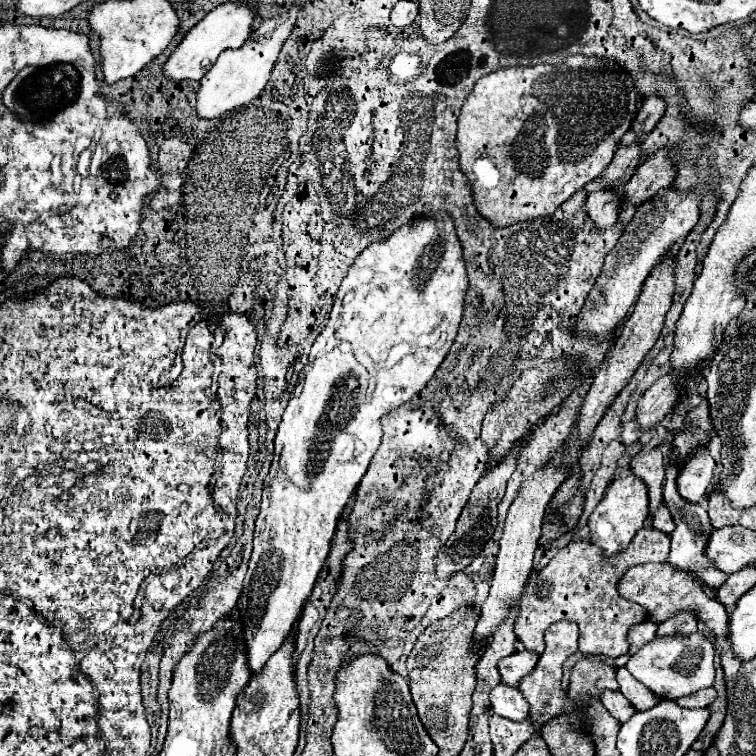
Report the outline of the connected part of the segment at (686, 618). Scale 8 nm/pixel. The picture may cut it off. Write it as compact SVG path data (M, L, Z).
M678 612L672 618L664 620L658 624L658 636L666 636L666 634L690 634L696 632L696 616L694 612Z

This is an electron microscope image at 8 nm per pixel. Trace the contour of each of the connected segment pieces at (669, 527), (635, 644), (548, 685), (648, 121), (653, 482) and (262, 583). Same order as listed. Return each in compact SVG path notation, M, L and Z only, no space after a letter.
M660 506L654 514L652 514L652 520L650 520L652 528L660 530L660 532L666 532L666 534L672 534L674 530L674 522L672 522L672 516L668 514L668 508L666 506Z
M646 620L638 626L632 626L628 630L628 644L630 644L630 654L636 654L644 644L656 638L656 624L652 620Z
M556 622L552 624L552 628L546 630L544 642L546 642L546 650L542 652L536 668L528 676L524 676L518 684L520 692L530 704L530 720L536 734L540 734L542 726L552 718L558 718L560 714L574 710L574 702L570 702L568 692L562 688L562 662L578 650L578 628L574 622Z
M658 94L658 96L648 96L644 100L644 104L640 106L640 112L636 116L636 122L632 124L632 130L638 134L640 130L654 130L654 126L658 124L658 120L664 116L666 112L666 102L664 98Z
M658 448L640 450L630 462L632 474L642 478L648 486L650 496L650 512L654 512L662 504L662 482L664 482L664 456Z
M438 212L432 216L420 216L416 220L412 220L410 224L400 226L398 230L394 230L386 240L370 244L364 252L360 252L360 256L354 260L354 264L350 266L346 278L342 280L328 324L326 328L320 332L320 336L316 338L310 356L308 356L308 364L304 366L304 370L300 372L300 378L294 386L294 390L290 392L290 402L288 408L282 416L282 422L278 426L276 432L276 440L274 440L274 460L272 460L272 468L264 480L264 492L262 492L262 504L260 504L260 514L256 520L256 530L254 530L254 552L250 558L250 566L248 566L248 574L244 580L244 588L240 594L240 614L244 620L244 638L248 644L248 664L250 670L256 674L260 672L260 668L266 664L266 660L276 652L276 648L280 648L280 642L286 640L288 630L292 630L294 622L300 618L302 614L302 606L306 602L306 598L312 594L314 582L322 570L322 564L328 556L330 550L330 540L334 536L336 530L336 522L346 506L346 502L350 500L350 496L354 494L356 486L360 484L366 468L370 466L372 456L376 454L380 440L382 440L382 424L380 418L386 416L388 412L392 412L394 408L402 406L404 402L408 402L410 398L414 398L424 386L426 382L434 376L434 372L438 370L438 366L442 364L442 360L446 358L456 334L458 334L458 326L464 314L464 300L466 300L466 292L468 292L468 274L466 274L466 266L464 266L464 258L462 258L462 246L460 240L456 236L456 226L454 220L448 212Z

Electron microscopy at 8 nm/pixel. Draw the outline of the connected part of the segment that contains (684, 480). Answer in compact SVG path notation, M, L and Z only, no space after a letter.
M698 448L696 456L688 458L680 467L677 478L679 494L689 502L702 502L714 474L714 466L710 452L706 448Z

